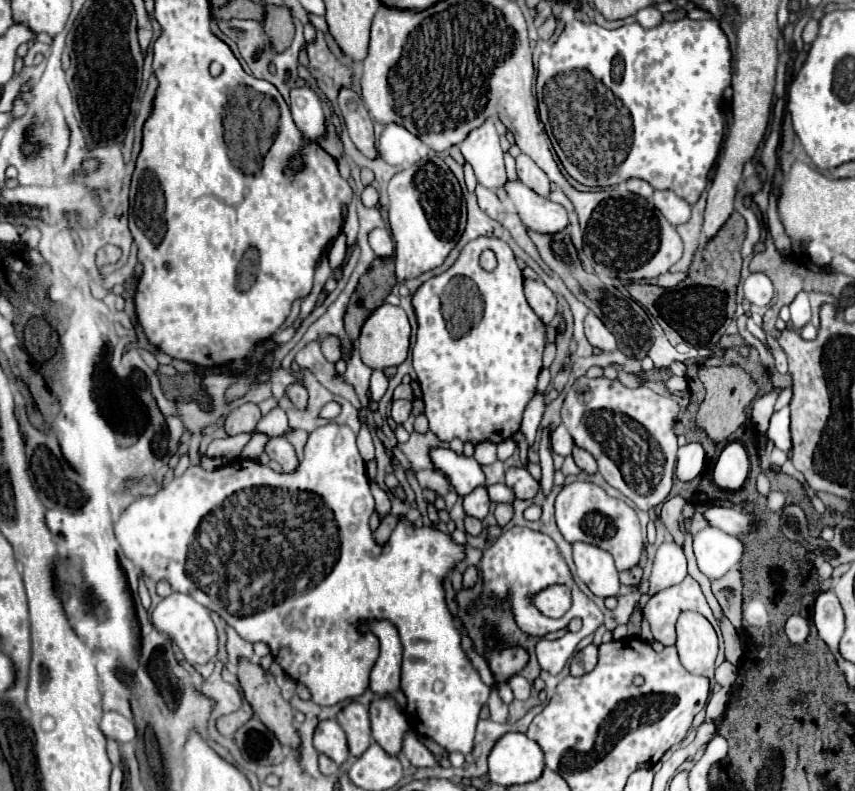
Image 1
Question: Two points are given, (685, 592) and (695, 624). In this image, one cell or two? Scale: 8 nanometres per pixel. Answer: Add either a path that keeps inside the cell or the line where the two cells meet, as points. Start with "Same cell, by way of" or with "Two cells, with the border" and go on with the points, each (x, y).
Two cells, with the border (675, 646), (676, 622), (682, 612), (695, 610), (703, 615), (703, 617), (706, 617), (712, 625)

